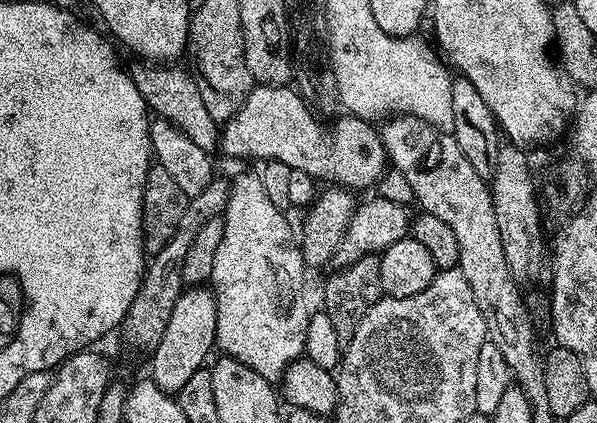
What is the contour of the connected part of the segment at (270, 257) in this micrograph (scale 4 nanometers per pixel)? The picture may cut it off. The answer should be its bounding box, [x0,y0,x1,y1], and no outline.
[209,171,309,382]

